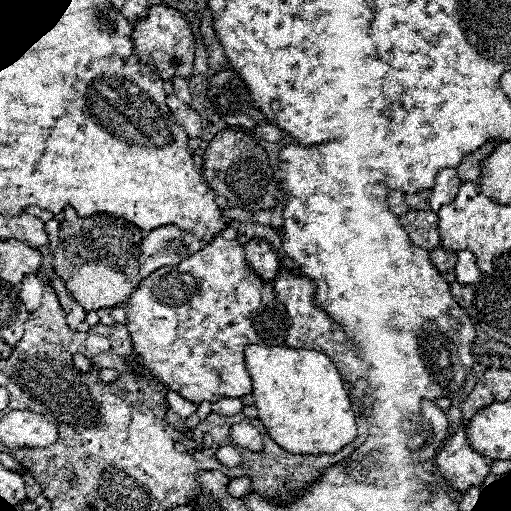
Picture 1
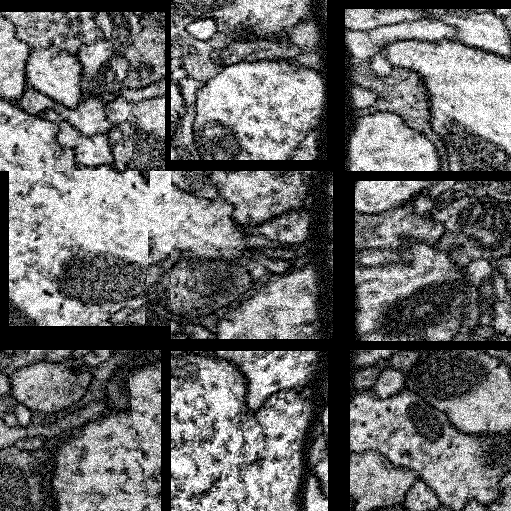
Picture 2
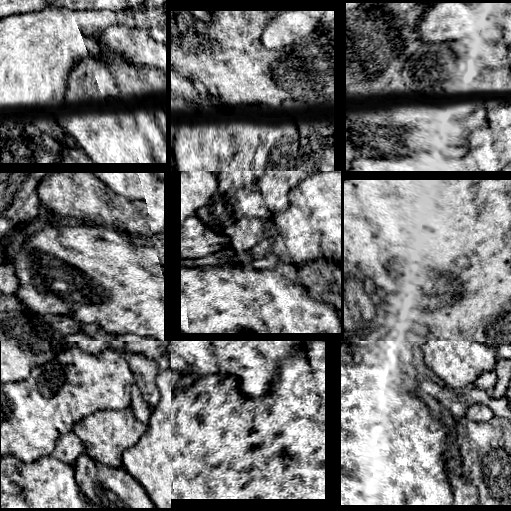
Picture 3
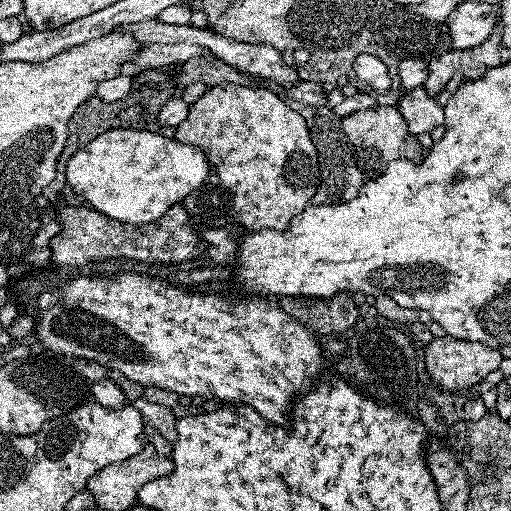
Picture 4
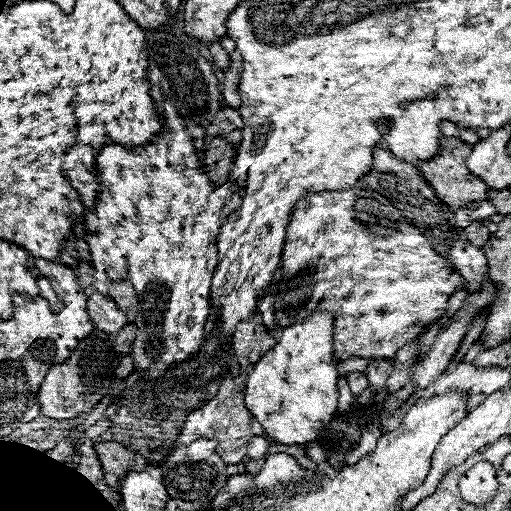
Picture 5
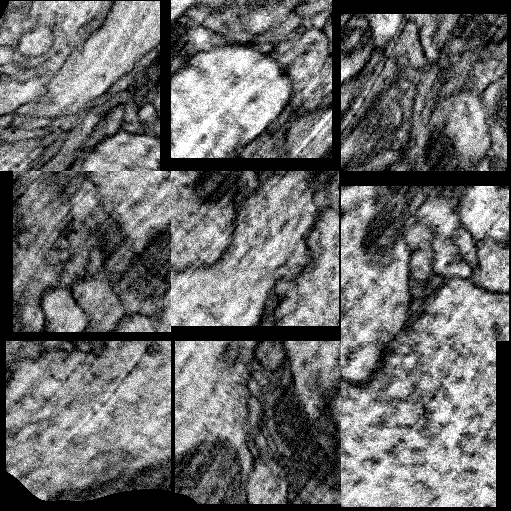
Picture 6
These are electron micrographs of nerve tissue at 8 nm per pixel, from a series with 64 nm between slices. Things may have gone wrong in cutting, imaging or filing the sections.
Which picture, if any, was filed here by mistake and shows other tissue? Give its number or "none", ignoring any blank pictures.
none

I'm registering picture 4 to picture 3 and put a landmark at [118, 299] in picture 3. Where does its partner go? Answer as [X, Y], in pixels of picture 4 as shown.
[132, 344]

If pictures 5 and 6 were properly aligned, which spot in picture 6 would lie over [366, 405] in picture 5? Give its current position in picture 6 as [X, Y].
[141, 95]

